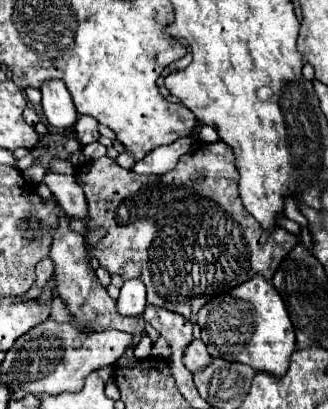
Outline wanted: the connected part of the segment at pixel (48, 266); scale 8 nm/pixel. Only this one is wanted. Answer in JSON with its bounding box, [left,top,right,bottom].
[35,258,53,288]

